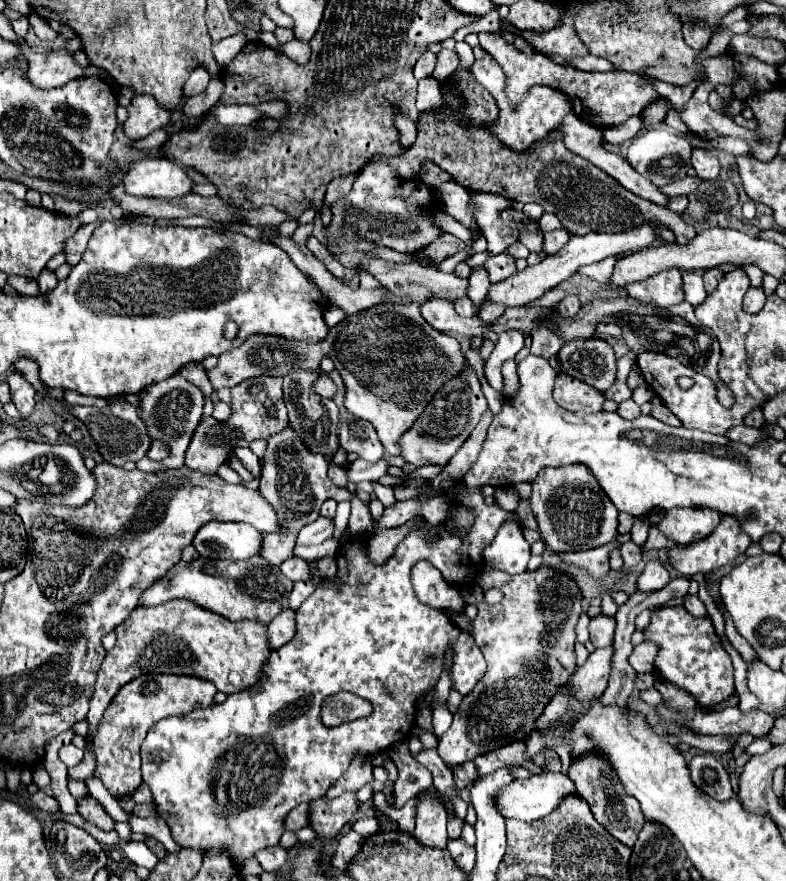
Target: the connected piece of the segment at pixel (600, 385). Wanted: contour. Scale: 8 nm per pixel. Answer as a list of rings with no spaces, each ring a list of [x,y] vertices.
[[[602,338],[566,342],[558,352],[558,360],[562,362],[564,374],[586,382],[600,392],[608,390],[616,380],[614,350]]]

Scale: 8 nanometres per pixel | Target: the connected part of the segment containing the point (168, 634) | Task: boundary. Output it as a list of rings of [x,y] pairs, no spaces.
[[[174,600],[166,602],[164,606],[136,606],[134,612],[120,624],[116,632],[116,646],[106,652],[106,658],[102,660],[100,672],[96,676],[94,684],[94,696],[90,698],[90,712],[86,714],[86,720],[90,724],[90,730],[98,728],[98,722],[114,698],[114,694],[128,684],[132,678],[140,674],[186,674],[186,676],[200,676],[204,680],[214,682],[214,686],[224,692],[224,694],[234,694],[240,690],[246,690],[252,686],[258,676],[262,674],[262,666],[270,656],[270,646],[268,646],[268,628],[264,624],[252,622],[252,620],[242,620],[242,622],[230,622],[214,612],[206,612],[194,602],[186,600]]]

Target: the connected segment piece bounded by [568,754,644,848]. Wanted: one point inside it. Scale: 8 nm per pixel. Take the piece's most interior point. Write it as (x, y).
(595, 781)

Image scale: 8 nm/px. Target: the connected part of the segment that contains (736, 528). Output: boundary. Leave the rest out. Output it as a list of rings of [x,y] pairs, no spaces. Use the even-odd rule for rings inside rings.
[[[722,516],[718,528],[710,536],[706,536],[704,540],[688,544],[688,546],[678,544],[678,546],[668,548],[668,564],[684,576],[690,576],[696,572],[708,574],[712,570],[718,570],[718,568],[730,564],[736,556],[744,554],[746,548],[750,546],[750,542],[752,542],[750,536],[746,536],[746,532],[742,532],[742,526],[738,524],[738,520],[734,520],[734,516]]]

